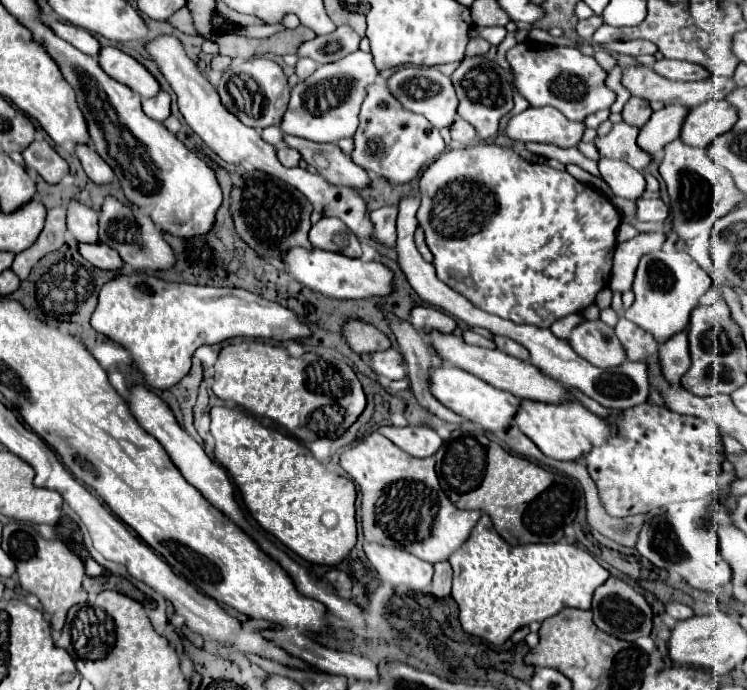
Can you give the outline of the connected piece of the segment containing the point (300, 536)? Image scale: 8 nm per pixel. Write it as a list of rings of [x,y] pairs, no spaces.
[[[212,407],[210,431],[216,441],[214,457],[228,471],[228,475],[238,485],[244,505],[258,525],[280,539],[288,549],[310,563],[318,565],[338,565],[356,545],[356,487],[348,477],[330,473],[320,461],[314,459],[310,449],[296,441],[294,437],[282,435],[276,429],[264,427],[258,419],[246,415],[240,409]]]

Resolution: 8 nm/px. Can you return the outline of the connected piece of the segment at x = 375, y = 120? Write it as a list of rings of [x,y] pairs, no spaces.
[[[380,79],[372,87],[368,87],[368,95],[360,109],[360,127],[354,135],[354,151],[352,159],[364,171],[378,173],[388,183],[400,185],[412,181],[420,169],[436,159],[444,151],[444,141],[440,131],[426,123],[426,117],[406,111],[394,95],[390,95],[386,83]]]

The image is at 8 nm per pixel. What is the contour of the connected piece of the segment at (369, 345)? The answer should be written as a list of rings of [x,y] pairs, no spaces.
[[[348,319],[342,329],[342,337],[346,339],[348,347],[354,349],[356,353],[384,351],[390,347],[390,339],[382,331],[378,331],[376,327],[372,327],[370,323],[364,323],[360,319]]]

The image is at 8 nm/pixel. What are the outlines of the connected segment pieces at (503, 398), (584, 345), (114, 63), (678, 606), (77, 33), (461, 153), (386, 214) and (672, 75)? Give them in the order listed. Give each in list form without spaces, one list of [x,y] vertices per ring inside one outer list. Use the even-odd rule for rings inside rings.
[[[434,365],[430,369],[430,391],[432,395],[442,403],[446,405],[448,409],[452,409],[454,413],[482,425],[484,429],[488,431],[506,431],[510,427],[510,421],[512,417],[516,415],[518,411],[518,397],[514,397],[512,393],[508,391],[502,391],[502,389],[496,389],[492,387],[490,383],[474,377],[472,373],[464,371],[464,369],[458,369],[458,367],[452,367],[452,365]]]
[[[582,321],[568,337],[570,347],[596,367],[616,367],[626,359],[616,333],[602,321]]]
[[[104,47],[100,51],[100,67],[116,81],[128,85],[140,97],[154,97],[160,91],[154,75],[132,55],[120,51],[118,47]]]
[[[672,601],[672,603],[666,605],[666,613],[672,615],[676,621],[680,621],[680,619],[688,619],[688,617],[694,615],[694,611],[692,611],[688,605],[682,605],[682,603],[676,603],[676,601]]]
[[[54,21],[50,23],[50,27],[54,29],[54,33],[62,39],[66,39],[68,43],[72,43],[76,49],[80,49],[82,53],[86,55],[92,55],[92,57],[98,57],[98,51],[100,51],[100,43],[98,39],[88,33],[86,29],[80,29],[76,25],[70,25],[70,23],[62,23],[62,21]]]
[[[480,143],[474,147],[466,147],[466,149],[444,151],[434,163],[430,163],[420,177],[420,197],[422,197],[422,205],[418,211],[418,223],[424,229],[426,243],[434,255],[434,267],[436,267],[438,279],[444,281],[448,287],[452,287],[454,291],[458,291],[460,295],[464,295],[466,299],[470,299],[470,303],[474,303],[476,307],[488,313],[494,313],[502,319],[510,319],[520,325],[528,323],[536,327],[550,327],[552,321],[562,319],[570,313],[580,313],[582,309],[592,305],[596,299],[596,293],[608,285],[610,271],[612,271],[612,253],[616,247],[616,229],[622,217],[608,197],[576,181],[568,171],[558,171],[548,165],[528,163],[516,151],[502,147],[502,145]]]
[[[386,205],[370,213],[374,221],[374,239],[390,247],[396,245],[396,205]]]
[[[660,59],[654,63],[654,71],[666,79],[706,79],[710,77],[710,73],[694,63],[688,61],[672,61],[672,59]]]

